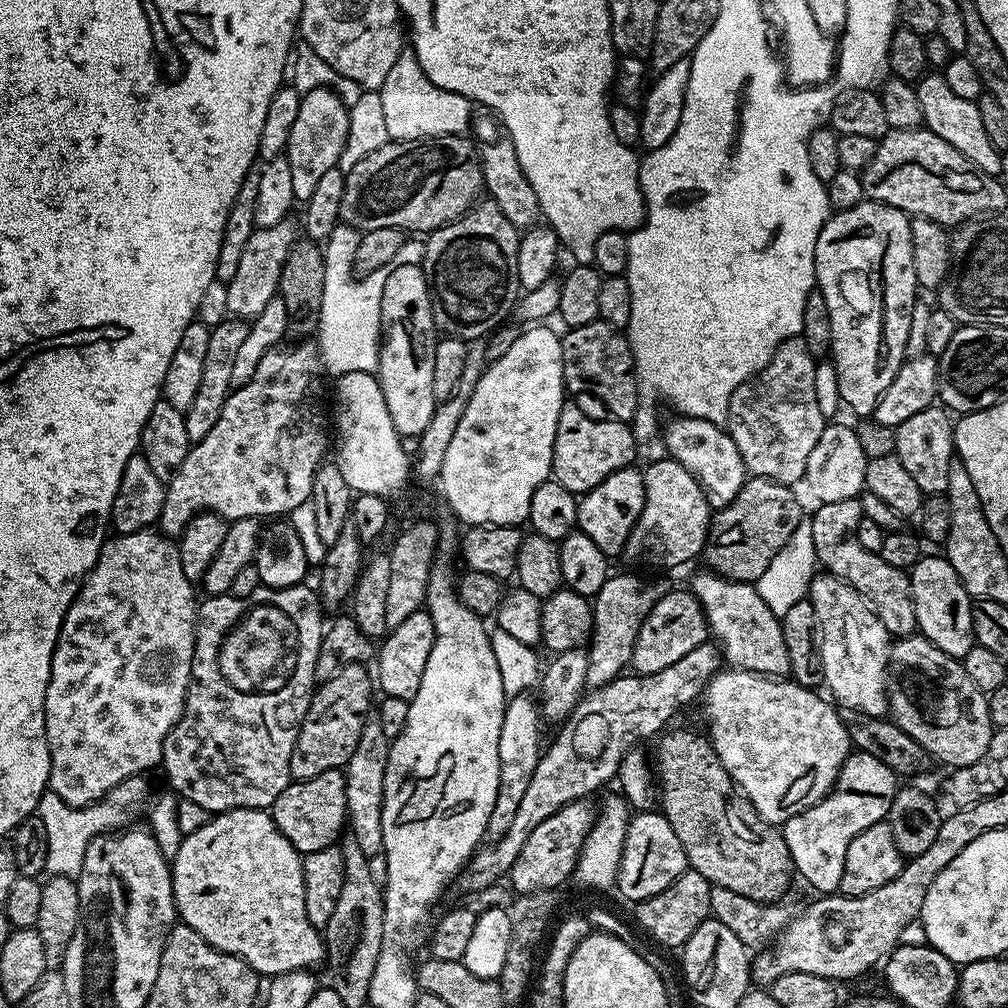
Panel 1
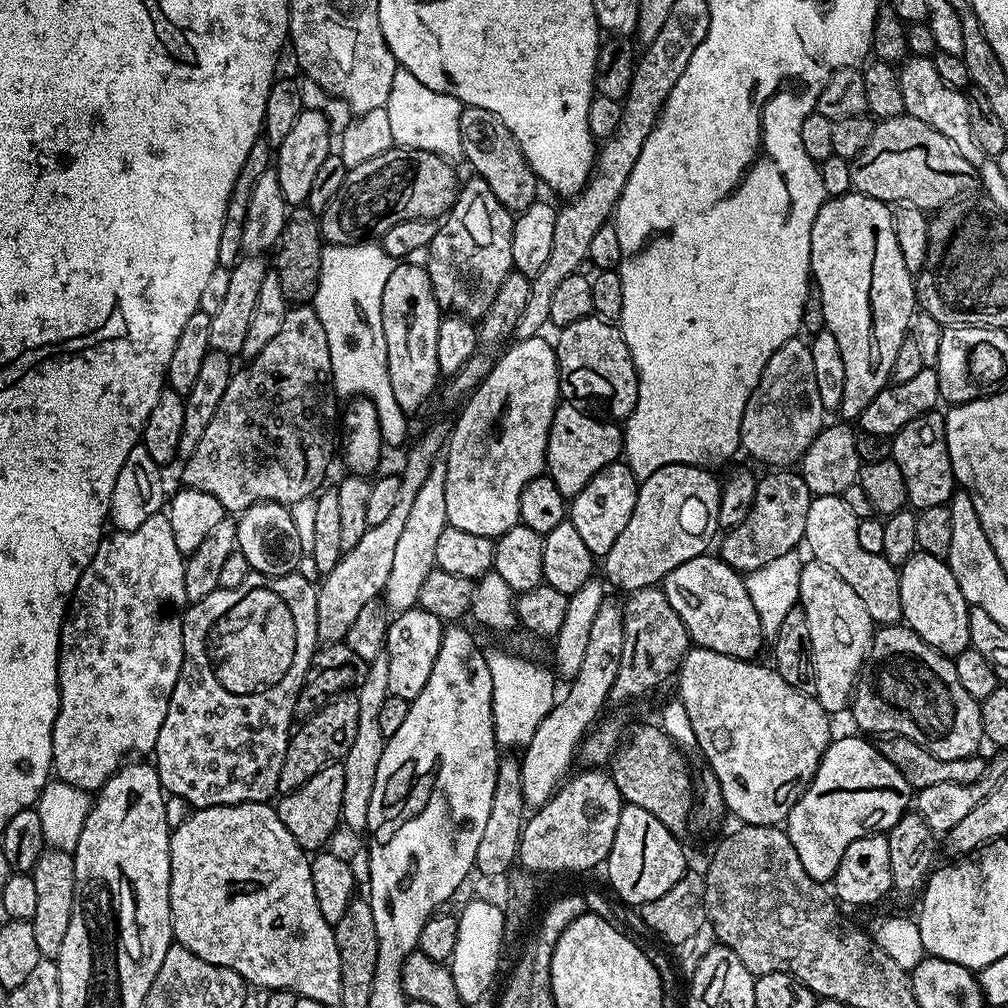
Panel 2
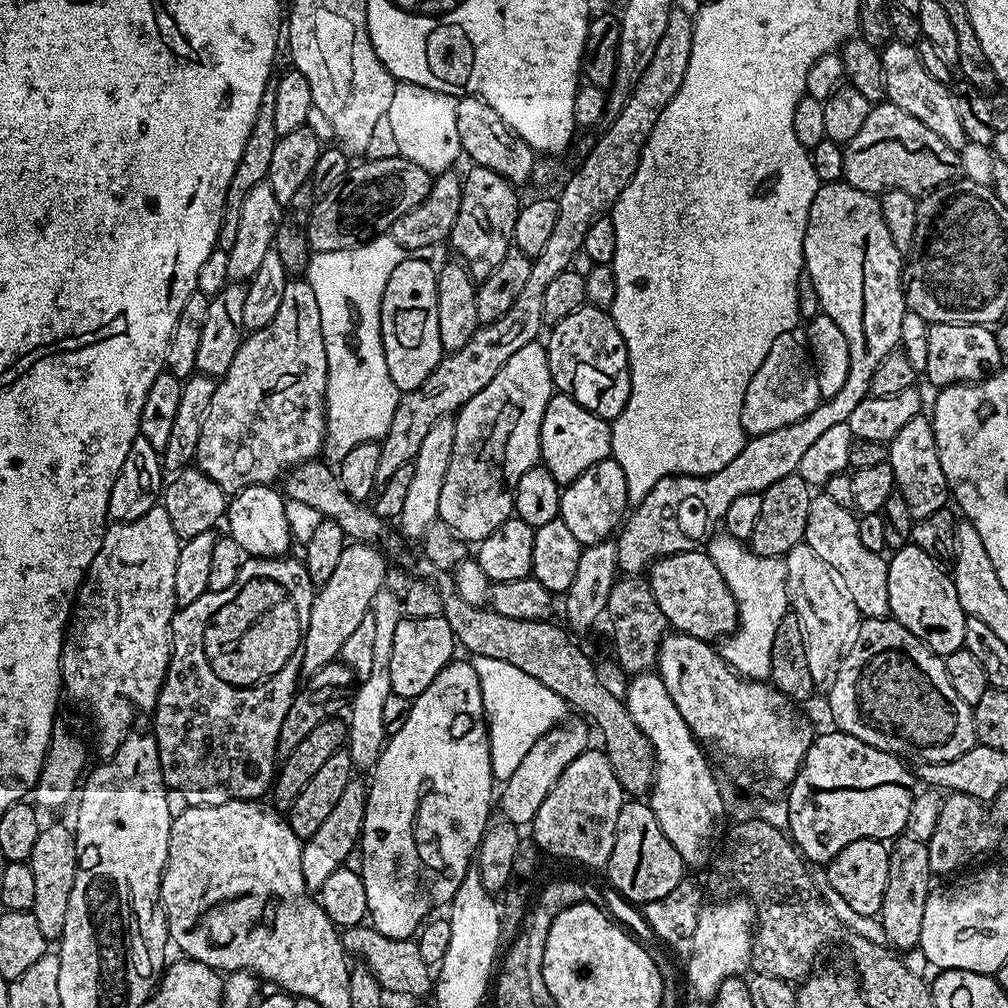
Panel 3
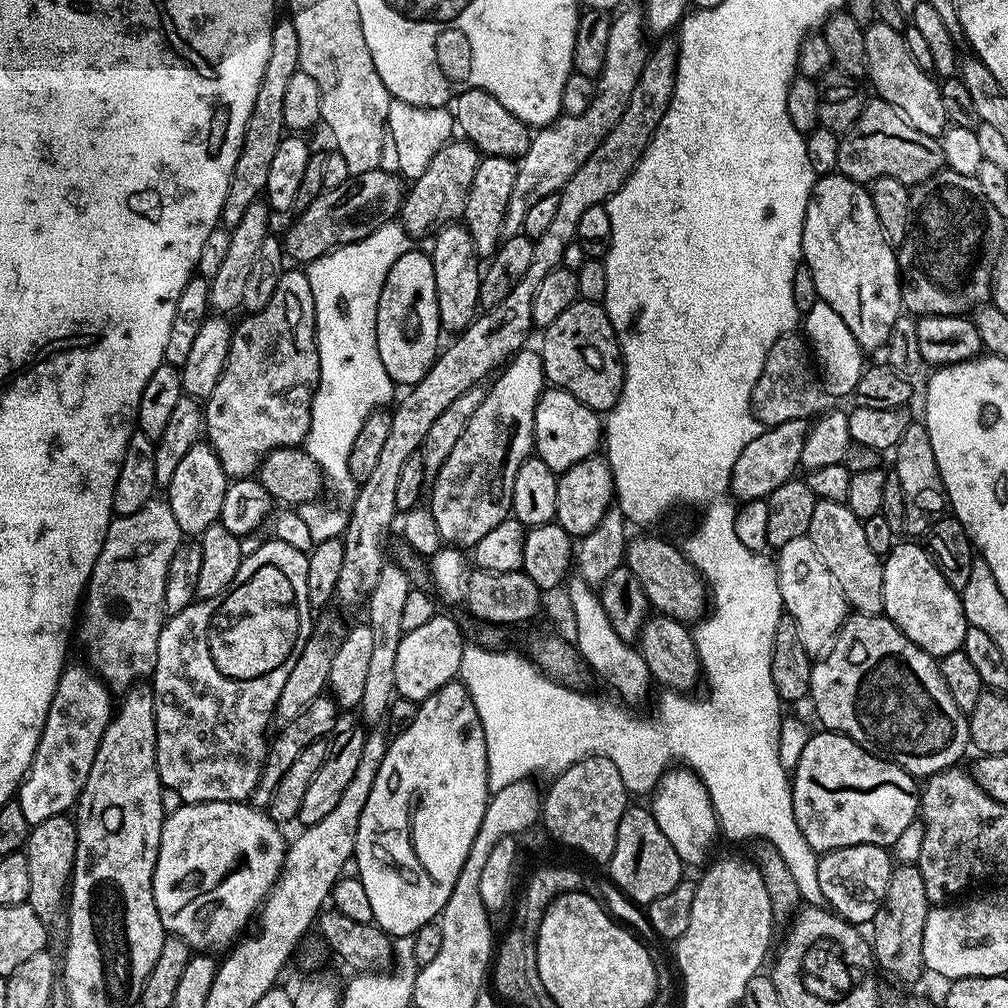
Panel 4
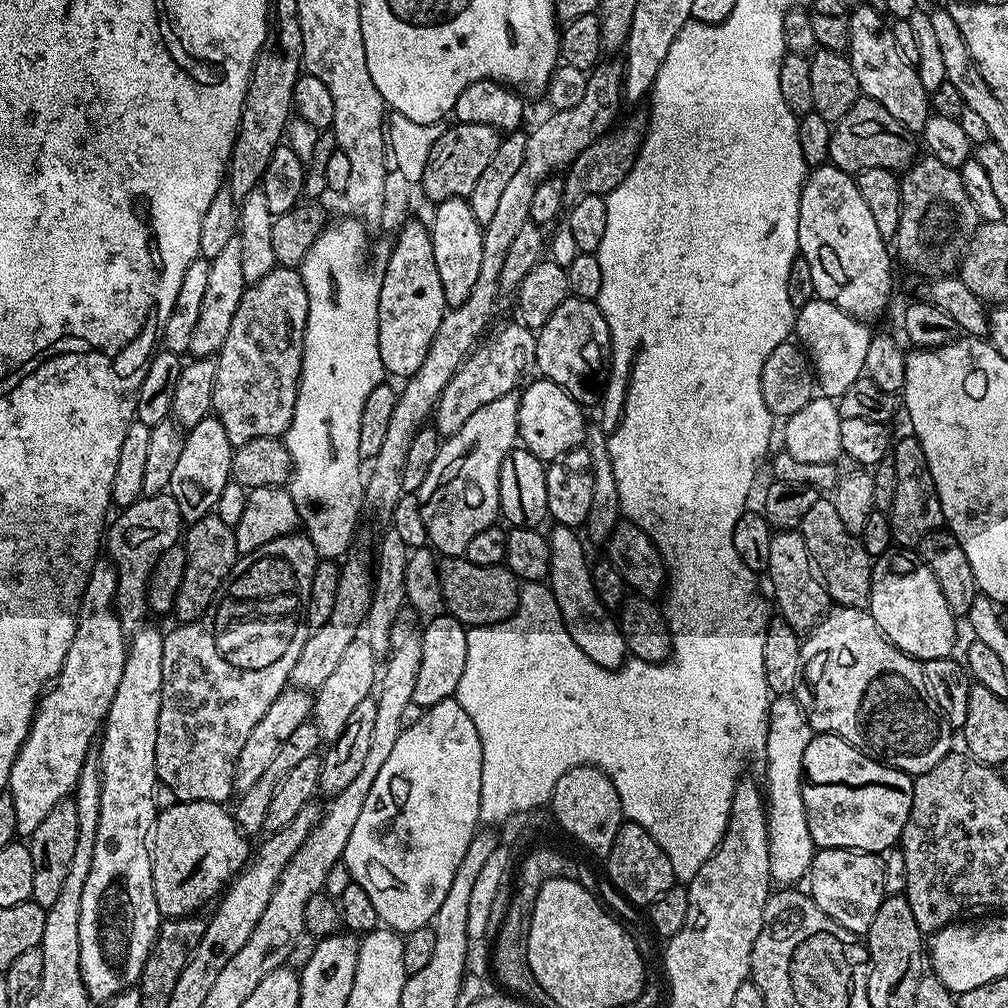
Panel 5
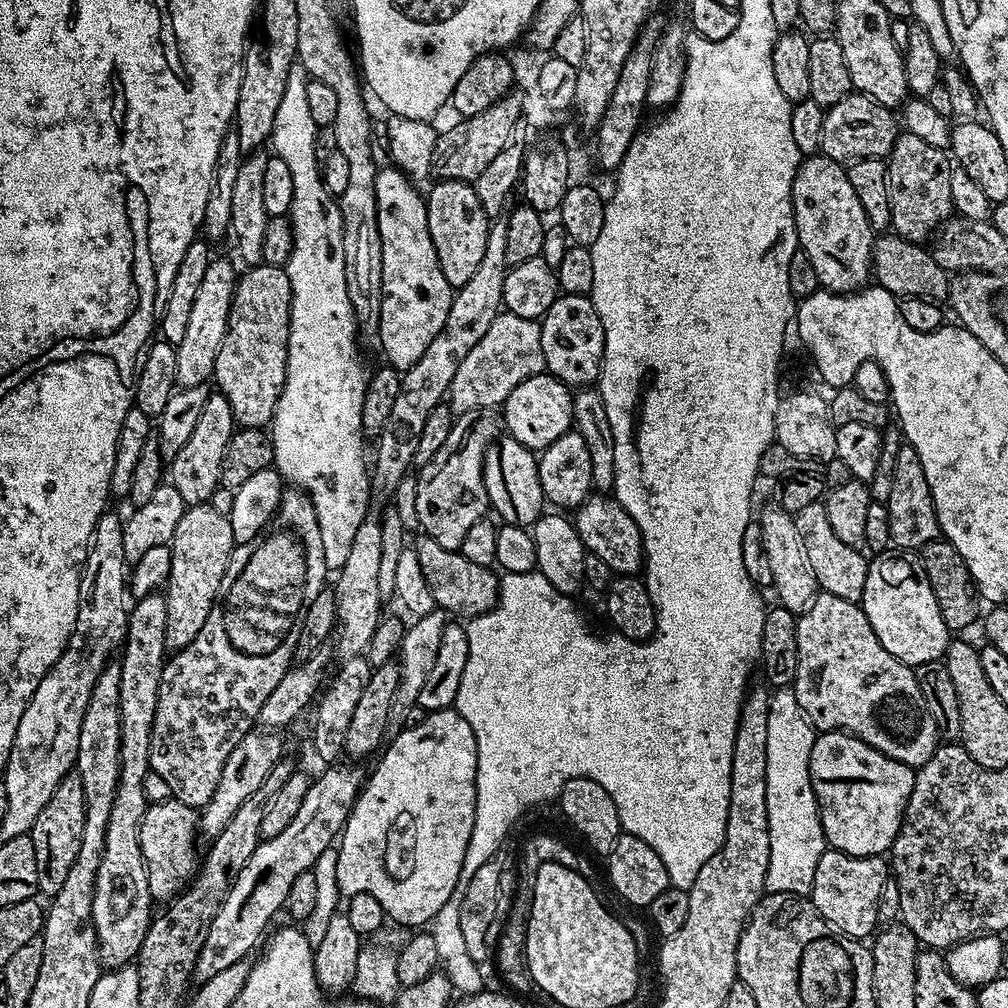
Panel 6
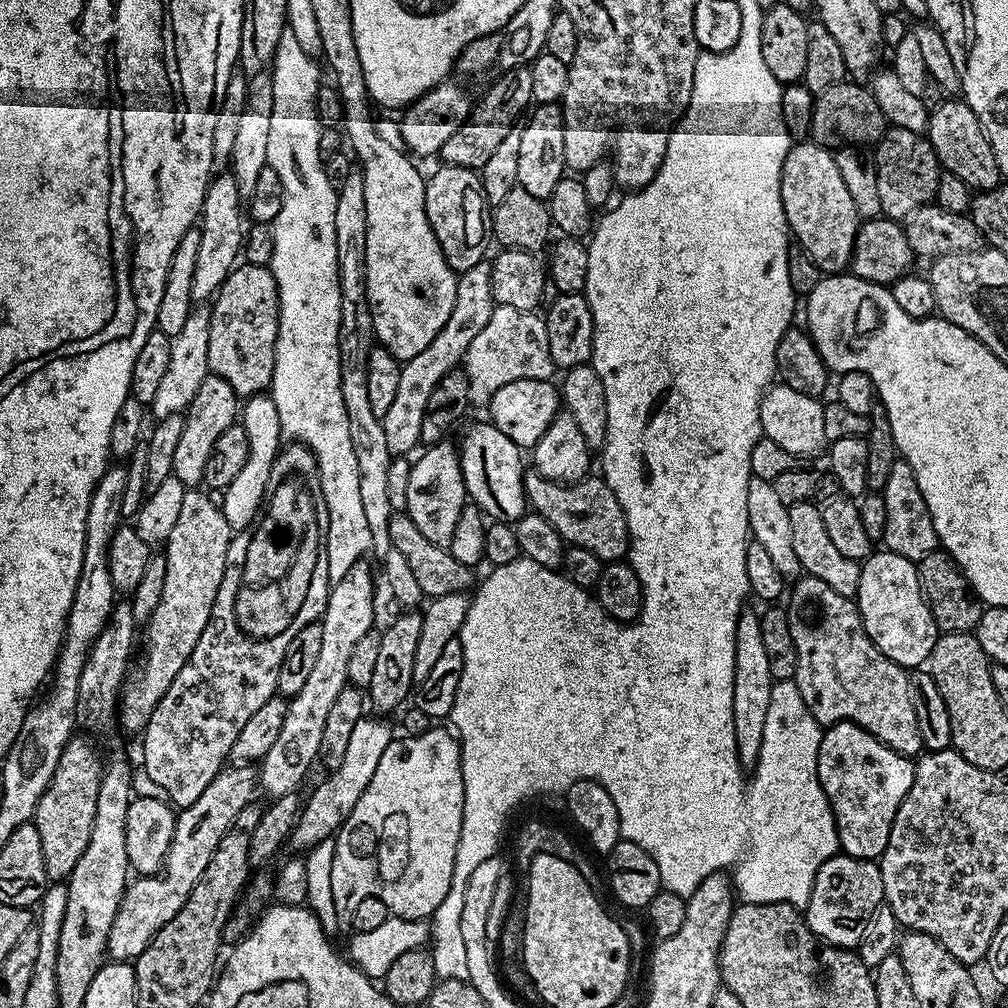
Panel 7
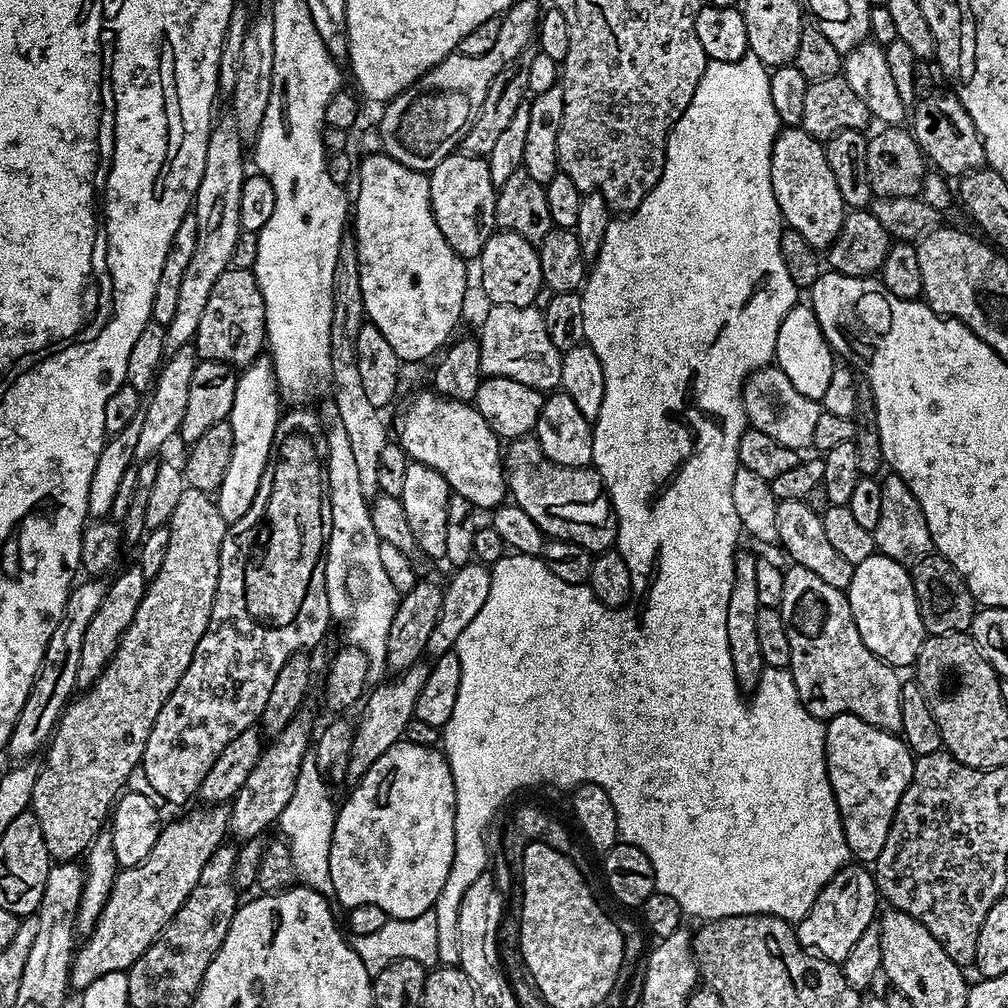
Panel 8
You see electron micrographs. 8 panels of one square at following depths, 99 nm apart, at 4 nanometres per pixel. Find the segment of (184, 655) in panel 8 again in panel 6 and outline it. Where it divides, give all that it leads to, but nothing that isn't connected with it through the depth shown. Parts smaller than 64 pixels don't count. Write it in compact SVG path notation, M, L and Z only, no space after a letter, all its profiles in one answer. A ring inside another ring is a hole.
M211 503L185 507L170 541L172 557L166 585L166 649L185 648L198 638L198 630L202 630L206 618L210 618L216 591L222 586L222 578L236 545L228 517L218 514ZM69 774L58 782L58 790L50 794L50 802L42 806L42 814L34 822L31 830L32 841L34 842L34 858L38 862L38 889L45 892L48 898L58 894L66 883L66 877L70 875L70 866L74 866L74 857L78 854L78 846L82 846L82 822L86 822L86 798L82 795L82 778L75 774Z

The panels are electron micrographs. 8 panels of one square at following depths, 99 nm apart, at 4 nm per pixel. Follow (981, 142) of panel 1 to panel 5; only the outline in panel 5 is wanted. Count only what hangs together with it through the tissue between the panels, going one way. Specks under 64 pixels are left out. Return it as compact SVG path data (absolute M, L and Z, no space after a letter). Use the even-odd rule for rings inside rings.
M866 2L851 9L846 55L850 66L854 66L861 93L867 99L886 106L890 118L898 118L898 122L913 134L923 133L930 115L930 93L918 79L916 65L902 56L885 13L874 10Z

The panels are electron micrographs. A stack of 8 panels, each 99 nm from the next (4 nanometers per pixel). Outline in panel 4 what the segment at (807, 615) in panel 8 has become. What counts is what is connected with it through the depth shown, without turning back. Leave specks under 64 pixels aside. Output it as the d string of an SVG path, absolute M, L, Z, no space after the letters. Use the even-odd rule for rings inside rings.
M883 614L849 615L825 652L821 660L813 663L808 696L827 731L842 732L856 744L879 750L917 778L933 776L961 763L964 751L970 748L968 717L950 698L937 657L910 642L893 620Z

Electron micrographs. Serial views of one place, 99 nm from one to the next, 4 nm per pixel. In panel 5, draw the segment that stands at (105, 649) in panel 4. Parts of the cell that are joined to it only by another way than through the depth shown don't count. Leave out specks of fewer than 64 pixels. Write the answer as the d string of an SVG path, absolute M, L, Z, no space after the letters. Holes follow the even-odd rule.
M170 494L143 495L138 502L123 509L119 515L116 521L111 521L107 529L106 552L118 574L116 613L125 629L132 630L143 625L146 620L144 615L149 615L148 580L162 553L170 550L170 546L174 546L181 539L182 521L178 502L174 502Z

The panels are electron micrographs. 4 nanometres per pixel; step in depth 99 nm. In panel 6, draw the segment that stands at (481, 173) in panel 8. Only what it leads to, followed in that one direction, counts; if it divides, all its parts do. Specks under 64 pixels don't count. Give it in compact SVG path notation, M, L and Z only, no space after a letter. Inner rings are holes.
M440 180L429 192L426 192L428 206L428 225L434 250L438 254L438 266L446 274L446 282L452 289L466 286L470 277L478 271L478 262L486 250L490 217L482 210L478 202L475 187L466 180Z

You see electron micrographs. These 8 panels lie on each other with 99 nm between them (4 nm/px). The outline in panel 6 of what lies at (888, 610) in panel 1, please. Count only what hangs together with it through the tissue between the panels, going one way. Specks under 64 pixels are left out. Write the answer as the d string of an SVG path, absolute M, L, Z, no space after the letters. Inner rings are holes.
M817 502L795 512L798 534L802 537L802 546L806 546L806 558L810 558L810 570L814 570L817 585L823 591L834 594L838 598L846 598L857 602L863 601L866 590L866 574L869 557L854 546L846 546L834 535L830 526L830 518L826 518L823 503Z

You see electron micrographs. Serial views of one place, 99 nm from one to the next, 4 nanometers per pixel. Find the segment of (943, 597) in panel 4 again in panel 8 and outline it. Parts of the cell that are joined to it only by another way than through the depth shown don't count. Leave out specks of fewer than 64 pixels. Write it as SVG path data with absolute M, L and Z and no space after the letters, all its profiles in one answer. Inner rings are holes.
M877 554L853 567L846 591L854 614L854 626L858 626L862 642L866 642L866 650L897 670L911 669L926 639L911 571L905 565L894 562L894 558Z

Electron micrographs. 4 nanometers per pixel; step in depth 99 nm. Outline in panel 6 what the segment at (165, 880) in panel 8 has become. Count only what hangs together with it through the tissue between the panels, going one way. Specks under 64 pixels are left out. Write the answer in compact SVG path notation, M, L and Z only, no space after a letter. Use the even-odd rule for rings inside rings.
M253 730L247 732L230 750L230 758L226 758L226 766L222 766L222 778L218 778L218 786L214 786L214 794L210 794L210 802L206 802L198 816L198 828L205 837L211 838L222 834L230 818L234 818L235 812L242 807L242 802L262 786L262 781L274 766L281 763L284 752L284 740L279 731L276 730Z

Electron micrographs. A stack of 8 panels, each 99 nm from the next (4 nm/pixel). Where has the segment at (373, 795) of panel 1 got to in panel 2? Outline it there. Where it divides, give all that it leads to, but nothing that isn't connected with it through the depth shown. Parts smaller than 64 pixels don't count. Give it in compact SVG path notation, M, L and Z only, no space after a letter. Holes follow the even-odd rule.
M381 654L368 665L366 678L360 683L355 693L358 698L358 734L350 745L350 754L342 762L346 786L342 786L342 810L340 818L343 827L352 832L363 833L368 827L370 814L370 797L374 795L374 777L378 775L378 762L382 759L382 750L386 737L382 734L378 723L382 702L386 702L388 683L390 682L390 666L387 655Z

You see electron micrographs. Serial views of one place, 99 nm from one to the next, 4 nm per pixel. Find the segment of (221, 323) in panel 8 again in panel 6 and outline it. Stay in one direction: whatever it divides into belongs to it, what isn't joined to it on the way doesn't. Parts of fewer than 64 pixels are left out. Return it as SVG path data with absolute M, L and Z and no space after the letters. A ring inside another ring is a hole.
M259 263L247 269L248 273L241 275L236 282L234 290L234 298L230 306L230 314L228 315L228 325L226 326L226 338L222 338L222 350L218 350L218 358L216 359L216 371L214 373L215 387L226 398L226 402L230 402L230 410L232 417L236 419L237 425L241 428L264 428L271 425L273 416L276 415L276 407L278 406L278 398L284 389L286 382L286 366L288 365L288 335L290 334L290 314L292 313L292 291L290 290L290 278L287 271L279 264Z

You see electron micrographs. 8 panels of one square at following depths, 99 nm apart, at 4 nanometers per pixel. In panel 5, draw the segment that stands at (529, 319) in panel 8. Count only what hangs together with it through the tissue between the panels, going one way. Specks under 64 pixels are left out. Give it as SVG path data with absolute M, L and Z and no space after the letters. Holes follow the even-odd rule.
M519 322L511 323L498 329L496 333L493 331L483 343L473 348L472 353L464 359L462 367L454 374L454 378L450 378L446 390L442 390L434 413L434 427L441 437L458 434L458 430L462 430L466 423L466 418L482 410L486 402L494 402L494 398L515 393L521 387L520 379L523 378L524 371L535 365L536 332Z

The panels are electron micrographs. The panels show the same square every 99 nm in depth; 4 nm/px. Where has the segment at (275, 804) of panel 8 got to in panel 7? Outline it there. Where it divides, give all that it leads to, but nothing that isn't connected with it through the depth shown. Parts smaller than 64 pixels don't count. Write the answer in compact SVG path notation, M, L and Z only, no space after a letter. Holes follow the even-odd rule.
M361 562L350 566L350 570L331 585L324 614L319 621L322 626L322 647L317 662L302 685L302 690L298 690L298 694L288 700L286 722L282 722L278 742L270 746L258 764L258 788L268 798L296 792L299 784L307 778L312 764L317 763L326 718L338 694L349 687L350 654L354 654L354 646L358 646L358 641L367 632L373 631L375 624L372 623L376 620L376 580L366 565Z

